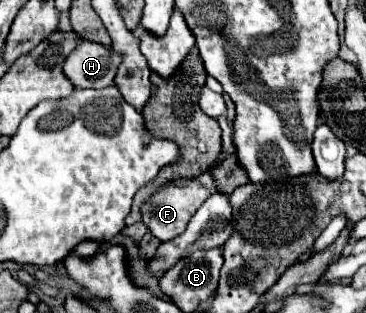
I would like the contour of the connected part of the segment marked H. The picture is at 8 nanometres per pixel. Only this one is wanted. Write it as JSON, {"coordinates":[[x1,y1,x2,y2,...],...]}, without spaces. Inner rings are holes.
{"coordinates":[[84,40,66,58,64,74,76,88,106,88,114,84,122,54,110,46]]}

